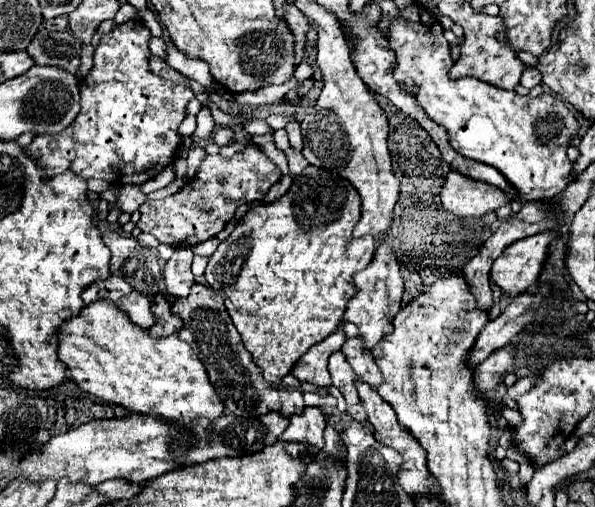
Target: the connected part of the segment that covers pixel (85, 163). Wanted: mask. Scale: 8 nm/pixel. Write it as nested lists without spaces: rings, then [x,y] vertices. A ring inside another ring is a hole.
[[[134,18],[112,32],[104,34],[98,48],[94,50],[94,68],[80,80],[80,112],[70,126],[58,134],[42,134],[26,146],[26,152],[38,158],[40,166],[46,166],[46,176],[62,174],[64,170],[74,170],[82,178],[102,178],[112,186],[122,184],[146,184],[154,180],[166,166],[174,164],[176,152],[180,150],[178,126],[186,118],[186,104],[194,98],[194,92],[186,86],[178,86],[150,72],[148,66],[148,40],[150,30],[142,20]]]

